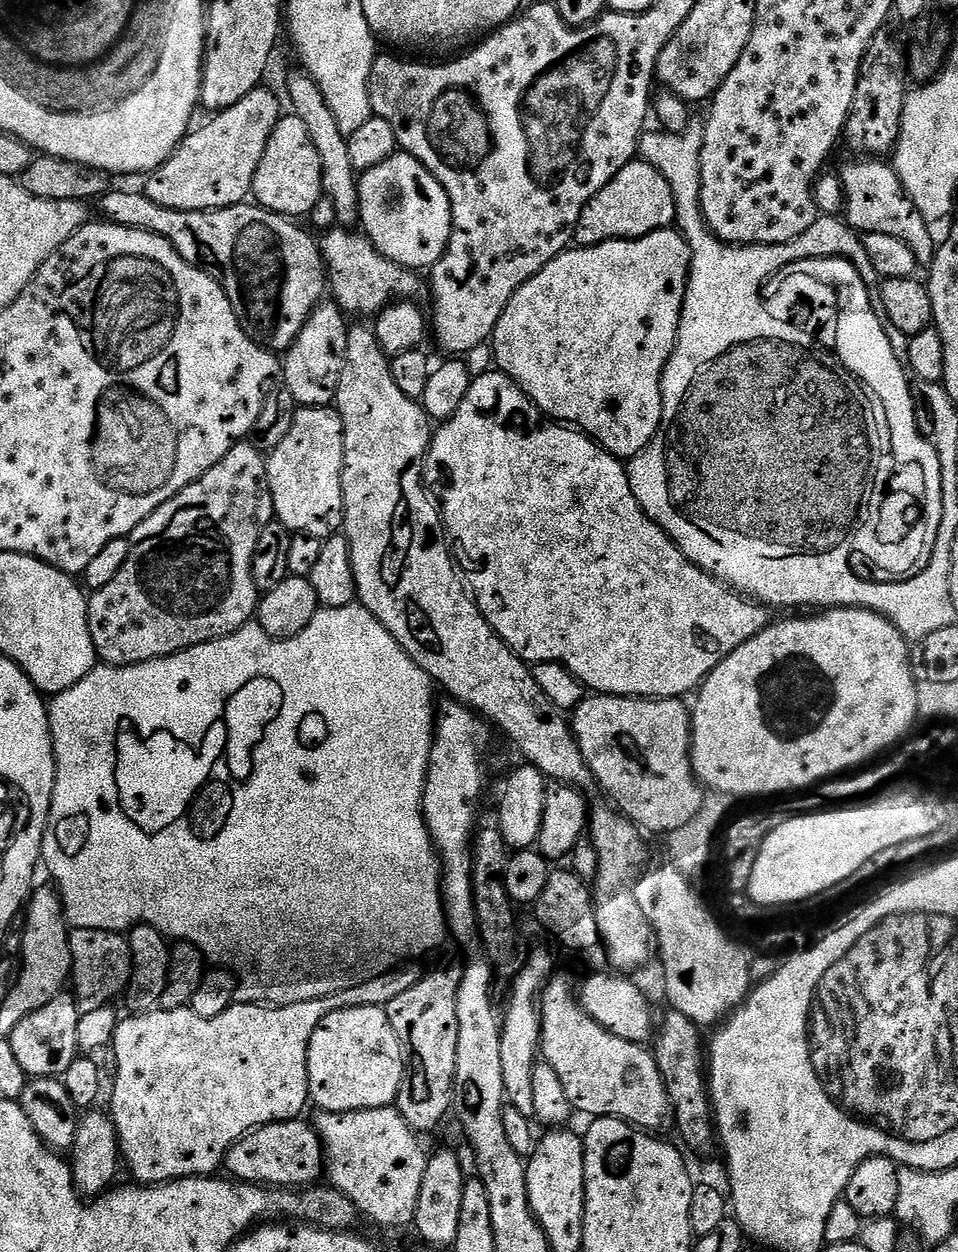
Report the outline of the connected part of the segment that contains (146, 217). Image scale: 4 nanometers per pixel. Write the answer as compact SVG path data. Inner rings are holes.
M109 190L99 197L100 212L109 224L126 226L134 230L146 230L166 238L176 247L177 254L186 262L200 268L214 282L222 286L226 298L230 298L230 306L234 306L234 314L246 330L246 334L255 344L267 348L273 354L283 354L298 338L302 326L310 318L310 314L326 296L326 269L324 256L320 253L317 237L311 231L303 232L299 223L287 216L279 216L267 208L252 202L232 204L228 208L214 210L170 210L166 206L158 206L158 202L150 202L150 198L142 190L136 192L115 192Z

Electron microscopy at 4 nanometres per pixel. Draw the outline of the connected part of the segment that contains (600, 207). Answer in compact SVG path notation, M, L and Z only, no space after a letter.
M642 159L631 160L582 210L576 223L575 243L581 248L605 244L607 240L637 240L651 232L671 228L676 223L674 194L670 182L654 166Z

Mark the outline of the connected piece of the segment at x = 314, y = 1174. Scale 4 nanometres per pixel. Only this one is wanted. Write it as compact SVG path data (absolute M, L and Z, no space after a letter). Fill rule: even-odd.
M303 1119L281 1120L279 1124L264 1124L260 1128L254 1128L242 1137L234 1147L228 1151L223 1167L228 1168L227 1175L237 1181L257 1186L271 1186L276 1190L304 1190L315 1185L319 1176L326 1172L324 1158L324 1144L311 1123L303 1124Z

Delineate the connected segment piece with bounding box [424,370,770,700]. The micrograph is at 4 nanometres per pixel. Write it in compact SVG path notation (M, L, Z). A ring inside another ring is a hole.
M499 370L488 371L473 379L466 398L462 398L462 406L458 406L456 413L433 431L424 466L424 483L430 486L434 496L436 491L444 531L451 547L458 553L458 564L466 577L470 595L502 642L506 642L508 649L529 666L542 663L562 665L593 693L653 700L687 697L687 692L699 689L706 677L735 648L750 642L750 638L770 623L769 609L765 605L729 588L682 554L680 547L642 510L638 498L634 498L634 490L630 490L628 469L617 457L611 456L591 436L545 418L524 391Z

